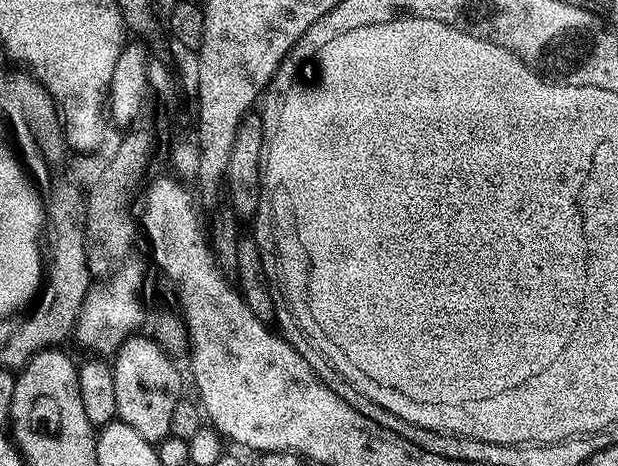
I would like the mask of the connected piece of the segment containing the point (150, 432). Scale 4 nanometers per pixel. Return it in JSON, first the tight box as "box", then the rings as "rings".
{"box":[111,334,184,445],"rings":[[[133,334],[125,340],[124,345],[120,347],[120,351],[115,353],[114,361],[111,365],[112,377],[114,378],[114,399],[118,402],[118,410],[116,411],[116,420],[119,423],[130,426],[130,430],[134,430],[141,438],[146,438],[146,442],[157,445],[163,442],[167,436],[172,435],[170,430],[170,421],[174,414],[174,406],[178,406],[178,402],[182,399],[180,392],[184,388],[184,384],[180,381],[180,372],[175,368],[173,359],[168,356],[163,348],[156,345],[156,341],[151,335]]]}

